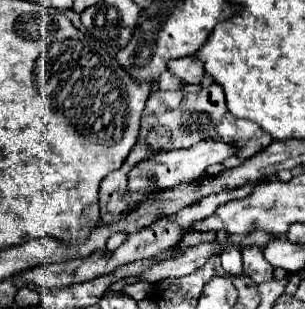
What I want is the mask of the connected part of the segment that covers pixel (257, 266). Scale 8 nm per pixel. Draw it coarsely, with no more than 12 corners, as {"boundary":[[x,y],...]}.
{"boundary":[[245,247],[243,271],[257,283],[273,279],[261,249]]}

